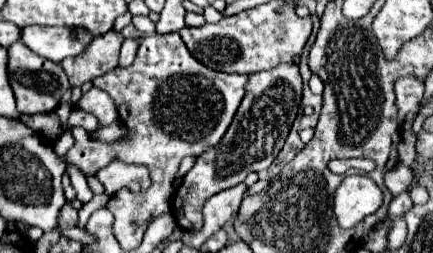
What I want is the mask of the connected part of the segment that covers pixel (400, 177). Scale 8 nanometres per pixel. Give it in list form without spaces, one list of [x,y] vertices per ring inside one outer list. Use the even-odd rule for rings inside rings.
[[[398,165],[396,169],[392,169],[392,171],[388,171],[384,175],[384,183],[386,183],[386,187],[390,189],[392,195],[398,195],[404,189],[408,189],[410,183],[412,183],[412,179],[414,179],[414,173],[406,165]]]

